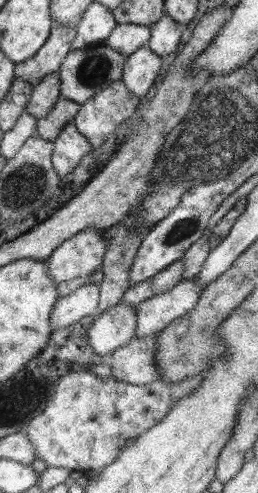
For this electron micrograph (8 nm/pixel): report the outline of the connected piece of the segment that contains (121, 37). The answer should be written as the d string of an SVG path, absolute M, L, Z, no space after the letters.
M117 24L104 44L127 56L136 52L138 48L146 46L150 35L151 31L148 26Z

